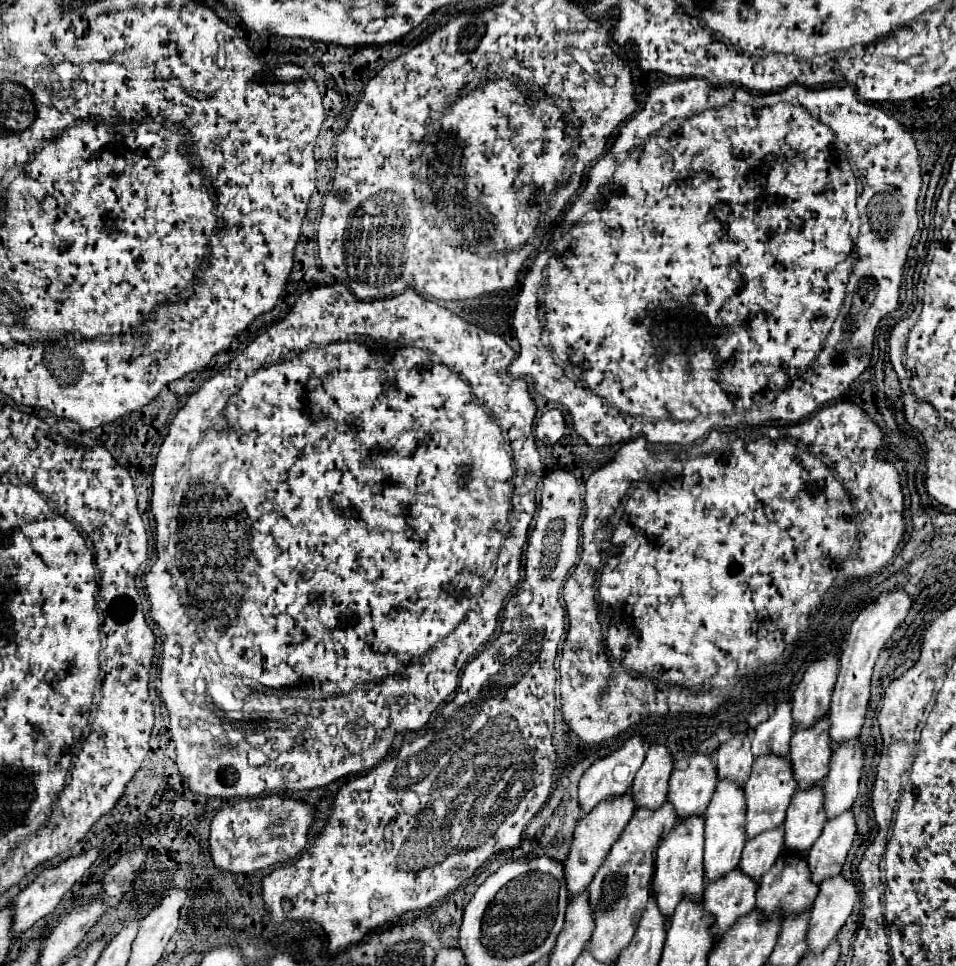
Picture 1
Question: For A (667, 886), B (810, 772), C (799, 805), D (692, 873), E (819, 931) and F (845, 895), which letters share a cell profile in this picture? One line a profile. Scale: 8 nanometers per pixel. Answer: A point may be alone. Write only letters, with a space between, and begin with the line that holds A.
A D
B
C
E F

